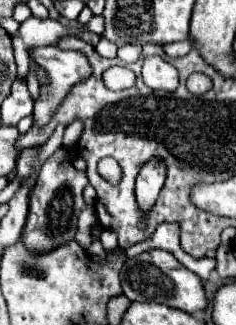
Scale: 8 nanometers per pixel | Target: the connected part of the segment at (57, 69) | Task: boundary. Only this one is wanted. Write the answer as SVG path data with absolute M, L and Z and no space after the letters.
M30 47L28 55L48 71L50 85L40 87L40 99L34 105L34 123L48 123L54 109L70 91L72 85L86 79L90 63L78 51L62 51L58 47Z

